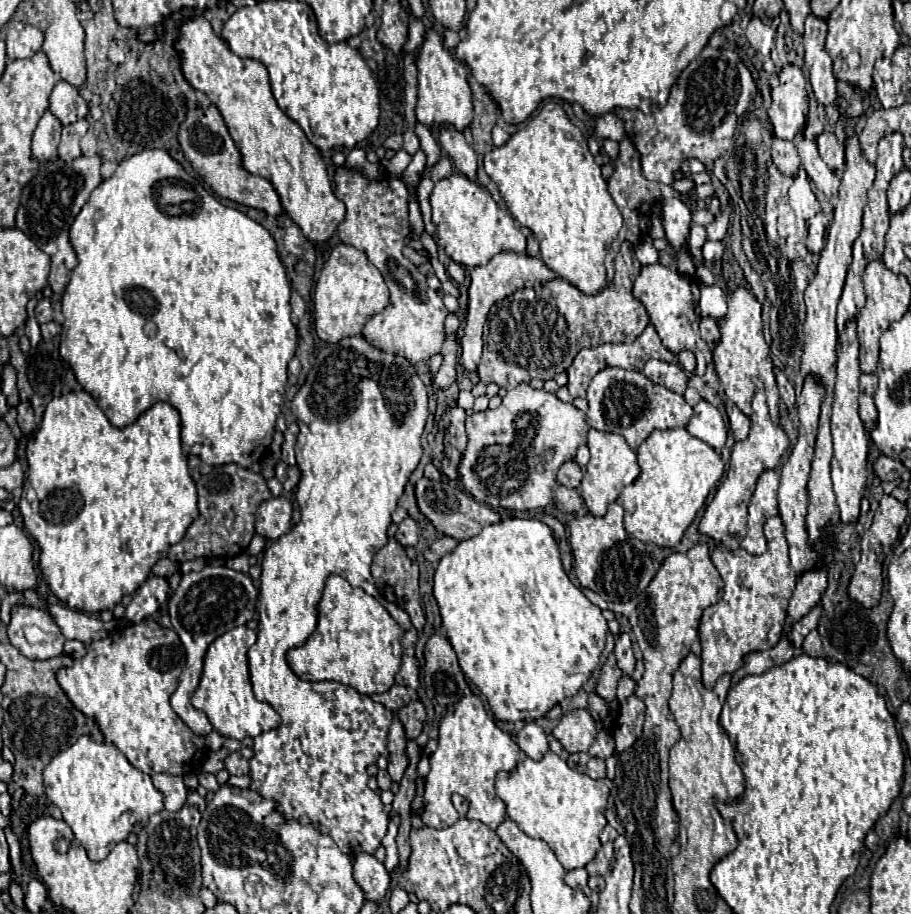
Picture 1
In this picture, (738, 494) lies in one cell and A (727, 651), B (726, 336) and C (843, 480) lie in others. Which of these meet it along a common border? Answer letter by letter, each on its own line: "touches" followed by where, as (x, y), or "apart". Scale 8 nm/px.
A: touches (728, 547)
B: touches (765, 398)
C: apart

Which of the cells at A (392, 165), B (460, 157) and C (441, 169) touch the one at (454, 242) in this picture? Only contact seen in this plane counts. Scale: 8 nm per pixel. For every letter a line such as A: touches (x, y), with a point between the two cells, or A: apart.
A: apart
B: touches (465, 175)
C: touches (444, 177)

